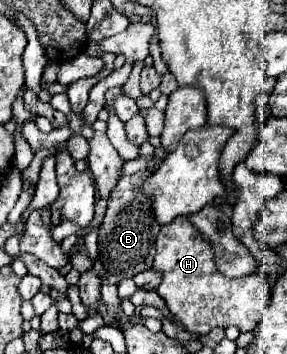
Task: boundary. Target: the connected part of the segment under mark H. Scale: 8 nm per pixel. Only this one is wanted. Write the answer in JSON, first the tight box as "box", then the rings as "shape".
{"box":[154,217,271,335],"shape":[[[176,217],[174,223],[160,229],[156,239],[154,269],[162,273],[162,283],[156,289],[166,301],[168,309],[188,331],[206,335],[214,327],[238,327],[240,331],[252,331],[264,309],[270,305],[271,286],[262,275],[248,275],[244,279],[226,279],[214,267],[212,245],[196,231],[188,217]]]}

